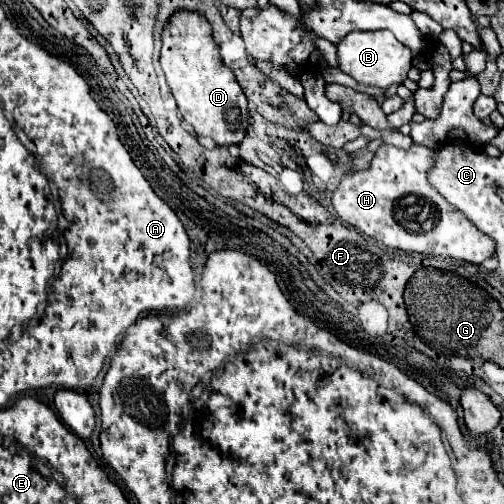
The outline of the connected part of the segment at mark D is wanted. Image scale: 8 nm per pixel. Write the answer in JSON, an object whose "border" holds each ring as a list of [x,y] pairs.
{"border":[[[175,10],[161,32],[161,42],[159,62],[183,120],[197,136],[209,136],[219,146],[239,144],[249,128],[247,98],[233,72],[223,64],[207,18],[199,12]]]}

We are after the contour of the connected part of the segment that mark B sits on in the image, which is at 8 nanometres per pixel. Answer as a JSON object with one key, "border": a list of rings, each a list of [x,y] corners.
{"border":[[[373,30],[373,32],[351,32],[347,34],[339,46],[339,68],[353,76],[357,82],[389,88],[391,84],[403,84],[407,80],[407,72],[411,68],[413,52],[405,44],[401,44],[389,30]]]}

